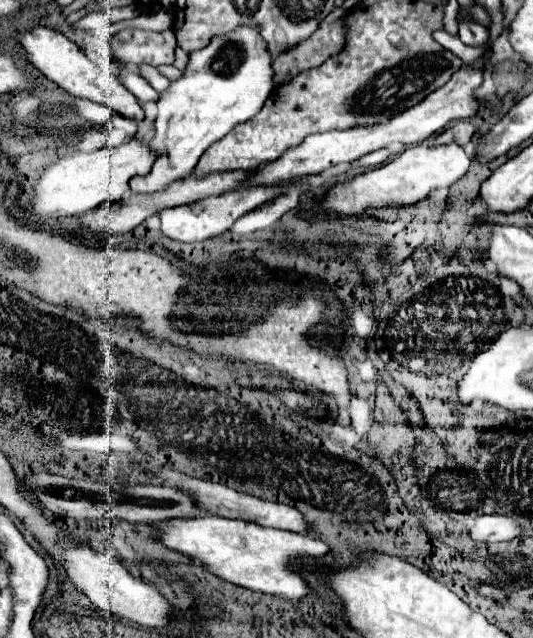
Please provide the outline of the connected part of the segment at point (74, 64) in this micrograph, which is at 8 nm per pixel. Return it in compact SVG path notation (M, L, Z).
M35 27L27 33L23 33L19 37L19 43L23 45L23 51L27 55L27 59L53 83L57 83L61 89L65 89L69 95L77 97L77 99L89 99L95 103L103 103L111 109L115 109L119 115L133 119L133 121L143 121L145 113L141 103L137 101L137 97L127 91L121 81L117 79L117 75L113 73L103 73L101 69L97 69L97 65L93 65L83 51L69 41L65 35L53 31L53 29L45 29L45 27Z

